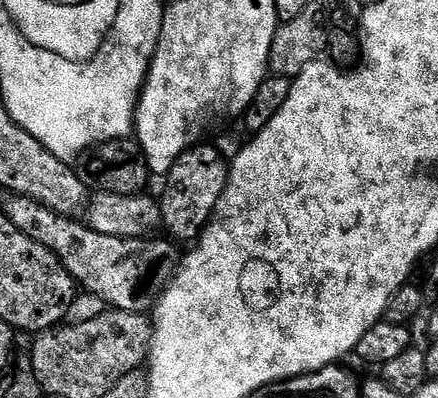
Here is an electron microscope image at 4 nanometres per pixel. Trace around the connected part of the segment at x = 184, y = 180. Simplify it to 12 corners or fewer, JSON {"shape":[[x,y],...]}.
{"shape":[[197,145],[168,170],[158,199],[171,238],[199,239],[229,164]]}

